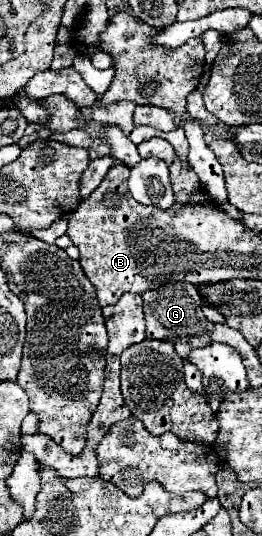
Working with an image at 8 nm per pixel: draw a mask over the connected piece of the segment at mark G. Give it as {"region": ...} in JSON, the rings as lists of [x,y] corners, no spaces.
{"region":[[[169,282],[165,286],[159,286],[155,290],[147,290],[143,292],[143,312],[145,312],[145,320],[147,320],[147,338],[155,338],[155,340],[169,340],[175,346],[175,352],[181,356],[183,366],[185,366],[185,384],[193,390],[199,392],[207,398],[209,406],[213,412],[217,412],[219,408],[219,398],[213,398],[209,394],[205,394],[203,384],[201,384],[201,376],[199,374],[191,374],[195,370],[195,366],[189,360],[189,352],[195,348],[207,348],[211,344],[211,334],[215,324],[209,322],[203,312],[201,312],[201,300],[199,294],[189,292],[191,284],[185,282]]]}

